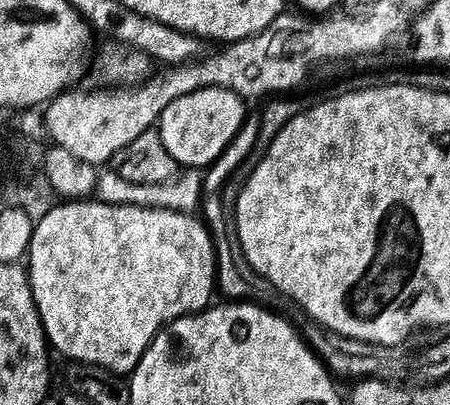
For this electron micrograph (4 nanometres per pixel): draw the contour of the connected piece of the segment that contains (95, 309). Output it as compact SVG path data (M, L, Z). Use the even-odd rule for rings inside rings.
M71 198L59 202L44 217L34 221L32 238L25 255L25 267L29 286L33 290L33 302L43 323L47 343L56 353L67 356L68 361L80 360L86 364L96 364L110 372L130 374L135 371L137 362L151 345L151 339L167 327L172 320L189 316L192 312L202 312L212 303L211 291L216 291L215 248L211 244L208 226L198 215L179 212L175 208L142 208L140 204L106 204L98 198Z

